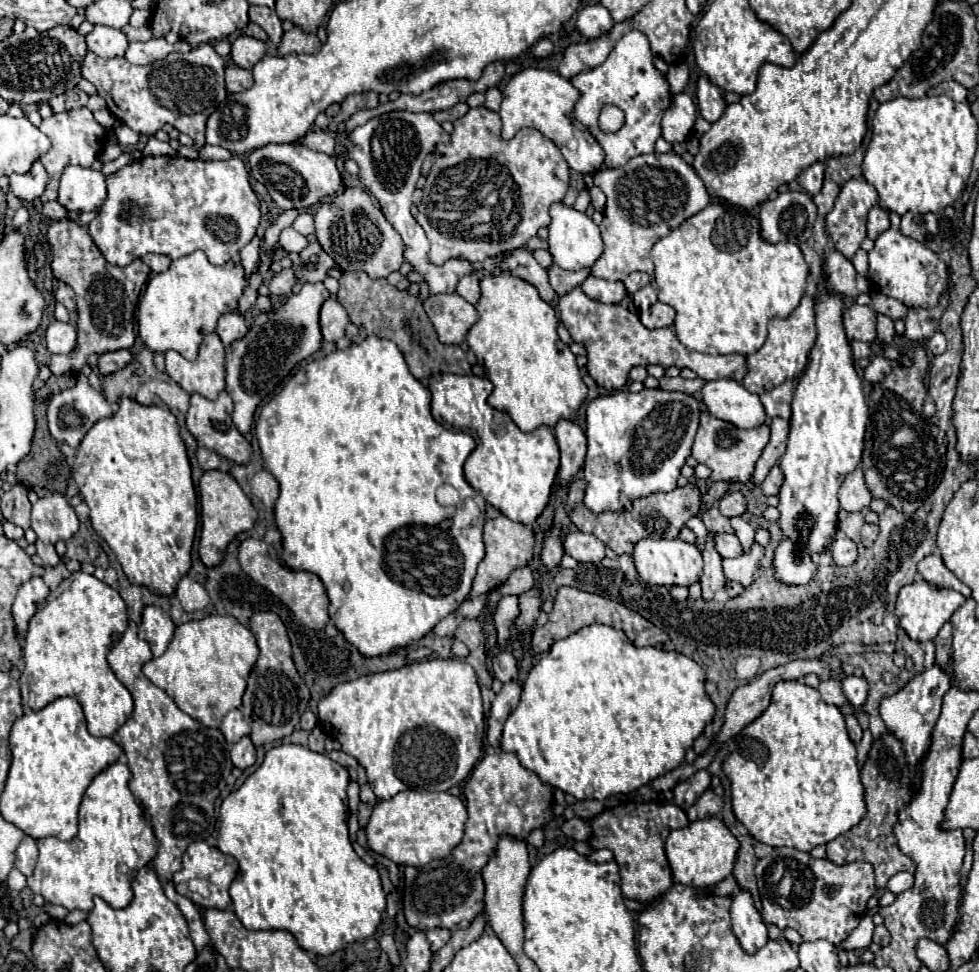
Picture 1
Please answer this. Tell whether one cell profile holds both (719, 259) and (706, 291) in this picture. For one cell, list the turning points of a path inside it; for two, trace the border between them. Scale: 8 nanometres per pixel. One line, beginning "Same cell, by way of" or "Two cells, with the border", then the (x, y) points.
Same cell, by way of (719, 271)

